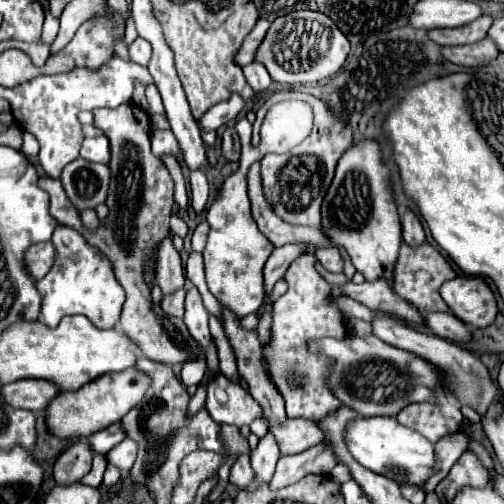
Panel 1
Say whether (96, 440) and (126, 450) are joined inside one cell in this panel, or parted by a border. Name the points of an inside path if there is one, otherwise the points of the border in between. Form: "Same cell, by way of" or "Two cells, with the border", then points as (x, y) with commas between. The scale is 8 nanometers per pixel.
Two cells, with the border (106, 455), (112, 448), (114, 448), (114, 446), (120, 444), (120, 442), (122, 442), (122, 440), (125, 440), (127, 437)

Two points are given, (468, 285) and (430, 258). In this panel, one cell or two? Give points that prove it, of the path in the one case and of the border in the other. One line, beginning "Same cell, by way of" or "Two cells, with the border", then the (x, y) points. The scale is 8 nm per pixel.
Two cells, with the border (451, 313), (450, 307), (444, 302), (439, 291), (444, 282), (452, 280), (452, 278), (457, 276)

